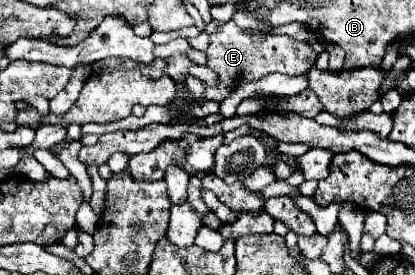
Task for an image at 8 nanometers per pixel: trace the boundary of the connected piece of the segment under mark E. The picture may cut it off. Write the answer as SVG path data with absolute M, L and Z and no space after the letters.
M233 20L225 22L223 26L219 26L219 30L209 36L209 48L207 48L205 54L207 54L207 66L217 74L217 82L219 82L219 84L217 84L217 86L207 86L207 84L205 84L207 90L203 92L201 98L195 98L195 96L189 92L189 88L185 86L185 78L189 76L189 66L193 64L193 62L189 60L189 56L187 56L187 54L173 54L173 56L167 58L167 70L165 70L165 72L167 72L177 84L183 84L185 100L187 100L187 102L195 102L195 104L203 104L205 100L221 102L221 100L225 100L225 98L229 96L231 91L237 89L233 84L238 84L239 87L239 82L259 80L259 78L263 78L263 76L267 76L267 74L273 74L273 72L281 72L281 74L289 74L289 76L299 76L299 74L309 72L309 70L313 68L315 60L317 60L317 54L315 54L315 52L311 50L311 46L305 44L305 42L297 42L295 38L289 38L289 36L273 36L273 34L269 34L269 36L251 36L251 34L247 34L243 28L239 28Z

